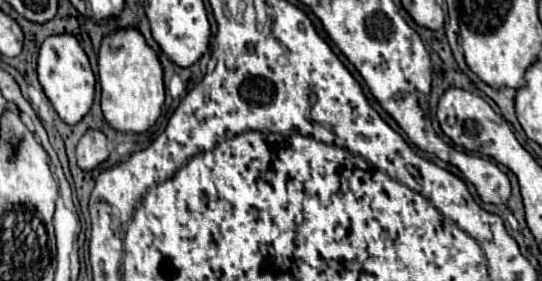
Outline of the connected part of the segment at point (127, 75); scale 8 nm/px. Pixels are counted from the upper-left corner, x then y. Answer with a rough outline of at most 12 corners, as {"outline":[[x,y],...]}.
{"outline":[[138,30],[102,40],[110,128],[144,134],[164,106],[162,66]]}

